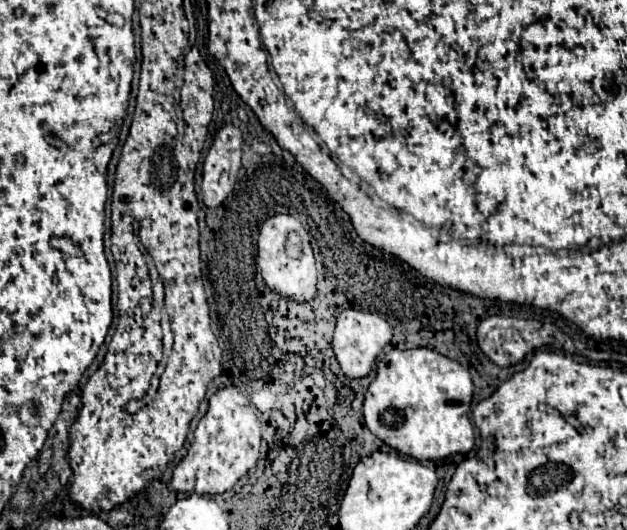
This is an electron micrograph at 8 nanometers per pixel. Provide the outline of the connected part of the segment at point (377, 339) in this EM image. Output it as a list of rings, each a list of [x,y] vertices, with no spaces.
[[[344,309],[338,315],[332,349],[342,367],[342,373],[350,379],[362,379],[372,371],[372,365],[374,365],[378,353],[390,343],[390,339],[392,339],[392,329],[382,317],[378,317],[374,313],[366,313],[366,311]]]

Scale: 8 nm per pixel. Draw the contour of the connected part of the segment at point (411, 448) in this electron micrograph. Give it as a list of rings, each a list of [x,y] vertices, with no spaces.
[[[392,349],[378,361],[376,379],[364,399],[366,427],[386,445],[418,461],[438,461],[474,447],[470,421],[472,401],[470,373],[458,363],[432,349]]]

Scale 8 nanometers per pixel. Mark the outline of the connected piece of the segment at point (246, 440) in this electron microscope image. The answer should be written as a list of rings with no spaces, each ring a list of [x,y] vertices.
[[[224,385],[210,397],[208,411],[194,429],[190,449],[174,467],[168,485],[198,485],[198,495],[226,493],[256,465],[260,457],[260,443],[262,429],[252,403],[238,387]]]

